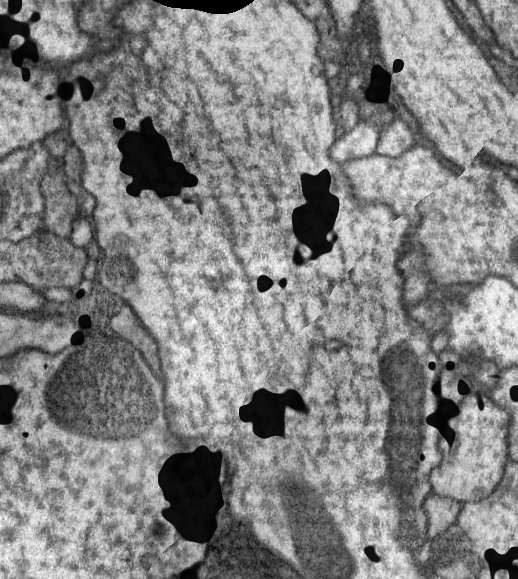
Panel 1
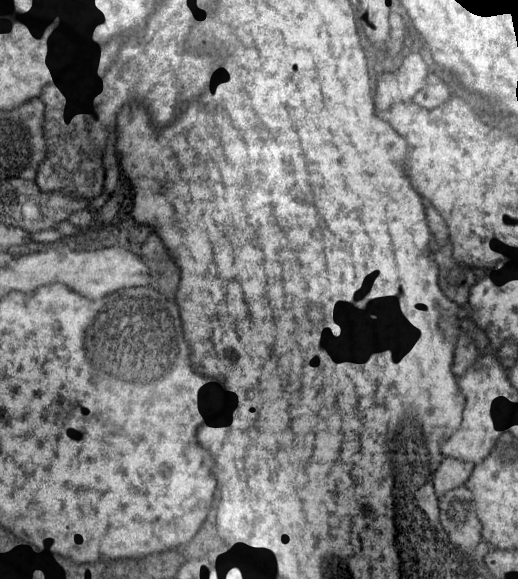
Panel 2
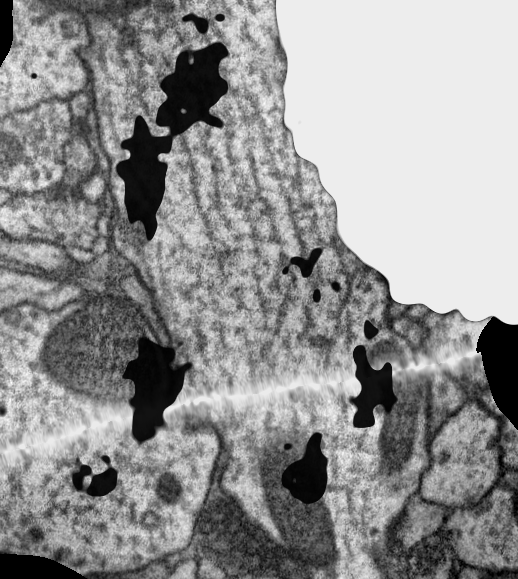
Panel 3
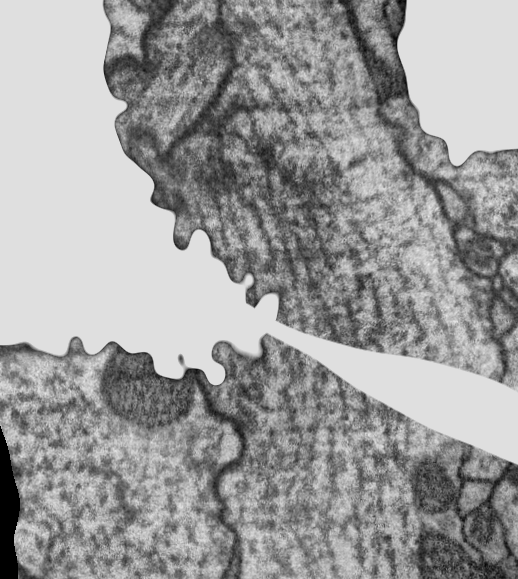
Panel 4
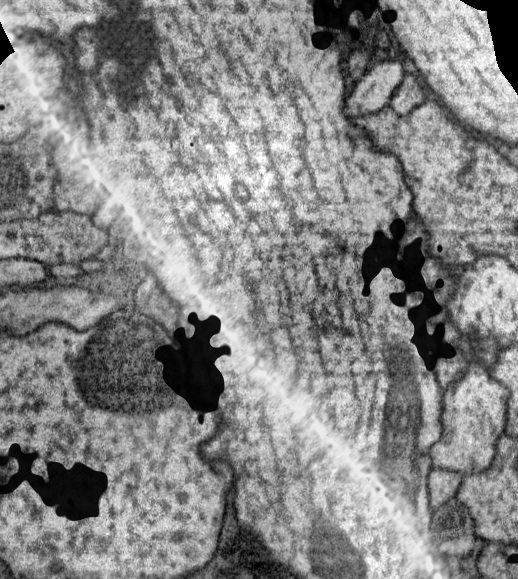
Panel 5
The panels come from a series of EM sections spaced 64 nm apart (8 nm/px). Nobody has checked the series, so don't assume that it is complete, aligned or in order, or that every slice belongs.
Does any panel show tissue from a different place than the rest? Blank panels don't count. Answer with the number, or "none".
none

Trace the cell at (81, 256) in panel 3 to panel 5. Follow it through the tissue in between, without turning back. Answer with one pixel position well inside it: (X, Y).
(58, 271)

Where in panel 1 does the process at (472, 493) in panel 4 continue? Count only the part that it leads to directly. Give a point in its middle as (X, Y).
(442, 512)

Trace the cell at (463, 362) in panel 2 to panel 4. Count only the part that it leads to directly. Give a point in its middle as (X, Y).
(502, 315)

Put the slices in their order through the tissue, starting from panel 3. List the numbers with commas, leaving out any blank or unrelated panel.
3, 1, 5, 2, 4

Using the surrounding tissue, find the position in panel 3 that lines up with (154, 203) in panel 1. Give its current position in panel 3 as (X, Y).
(172, 166)

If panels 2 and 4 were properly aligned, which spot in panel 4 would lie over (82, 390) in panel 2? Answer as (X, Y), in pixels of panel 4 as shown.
(101, 437)

